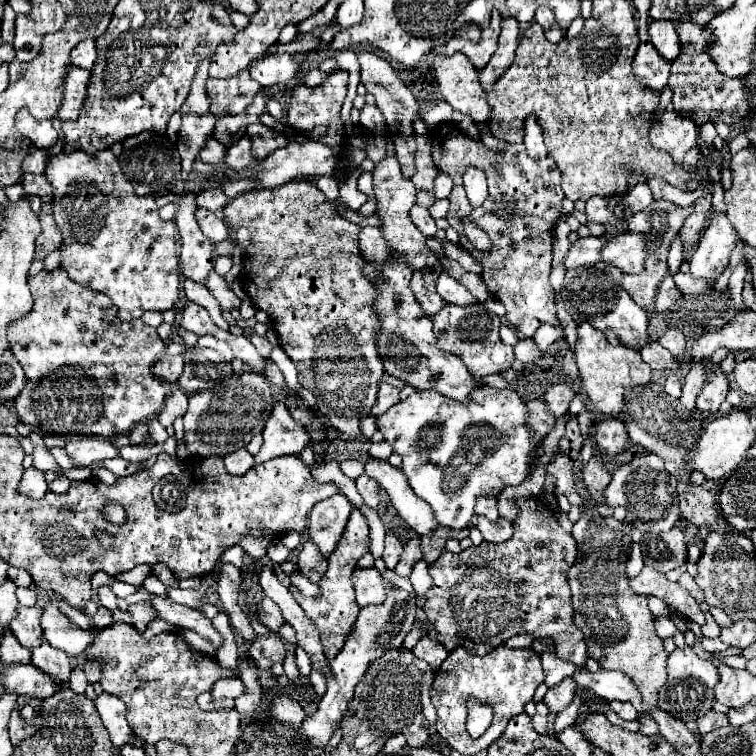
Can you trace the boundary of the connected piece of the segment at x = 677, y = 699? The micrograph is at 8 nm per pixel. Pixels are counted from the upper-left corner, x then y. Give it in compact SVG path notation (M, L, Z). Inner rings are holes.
M692 647L674 649L668 655L668 681L662 685L658 693L658 707L672 717L678 717L680 721L696 721L700 719L714 703L714 685L718 683L718 669L712 661L698 659L698 655L692 651Z

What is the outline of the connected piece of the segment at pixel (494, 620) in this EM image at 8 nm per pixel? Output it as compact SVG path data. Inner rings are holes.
M520 499L518 501L518 507L520 507L520 517L514 521L514 535L504 541L504 543L482 543L478 547L470 547L470 549L464 549L460 553L450 553L450 551L444 551L438 561L434 561L430 565L430 575L432 575L432 587L426 595L426 605L424 605L424 613L430 621L430 625L438 631L438 641L448 649L448 651L454 651L456 645L458 647L466 647L468 651L476 653L476 655L486 655L490 653L490 649L496 649L502 641L506 641L508 637L514 637L514 635L522 635L522 633L528 633L532 635L534 639L538 637L546 637L552 641L554 645L554 651L566 659L566 661L572 661L576 665L586 665L586 643L584 643L584 637L582 637L582 631L574 625L574 607L572 607L572 593L570 593L570 587L568 587L568 569L576 563L576 541L572 535L566 535L564 529L558 525L558 519L556 519L556 513L552 509L548 509L542 501L538 499Z

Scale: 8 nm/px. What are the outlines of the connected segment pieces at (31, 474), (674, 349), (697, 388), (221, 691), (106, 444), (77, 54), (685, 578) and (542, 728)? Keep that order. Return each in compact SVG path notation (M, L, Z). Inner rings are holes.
M30 467L24 471L24 477L20 481L20 491L32 499L40 499L44 493L46 493L48 485L46 485L46 479L44 479L44 473Z
M668 327L664 329L664 333L658 337L658 343L662 347L666 347L676 359L682 359L682 355L686 353L686 337L680 329L674 329L674 327Z
M694 361L684 385L682 385L682 395L680 395L680 403L686 407L686 413L694 413L696 411L696 397L702 391L702 383L708 379L708 371L704 369L702 361Z
M234 677L234 679L222 679L222 681L218 681L218 685L214 685L212 693L216 697L236 699L236 697L240 697L240 695L246 693L246 687L244 687L244 683L238 677Z
M80 437L76 441L68 441L66 451L78 467L90 465L92 461L118 457L118 447L114 447L112 441L102 437Z
M90 37L80 41L72 51L72 65L84 67L84 69L92 69L94 59L96 59L96 43Z
M682 573L682 577L678 579L678 583L698 601L698 603L702 603L704 601L704 595L702 595L702 589L698 589L698 585L694 583L694 579L692 579L692 575L690 573Z
M542 701L542 707L538 709L538 713L532 717L532 725L534 725L534 729L538 731L538 733L546 733L546 717L548 717L548 709L546 709L546 705L544 705L544 701Z

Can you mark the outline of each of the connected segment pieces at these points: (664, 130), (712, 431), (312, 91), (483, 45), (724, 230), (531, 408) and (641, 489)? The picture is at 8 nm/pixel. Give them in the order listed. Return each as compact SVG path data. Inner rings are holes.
M672 105L666 107L666 111L662 113L660 121L650 129L650 143L656 149L664 149L672 155L674 163L682 165L684 163L684 155L696 147L696 125L690 119L678 117L678 113L674 113Z
M732 411L728 415L716 417L708 421L700 433L698 445L690 451L690 457L686 459L690 469L700 471L706 475L706 479L720 479L722 475L734 471L746 457L746 451L754 443L754 431L748 423L746 411Z
M336 71L326 75L322 85L308 87L308 85L296 85L290 91L290 107L286 111L288 125L298 131L310 135L310 139L320 141L324 145L336 147L336 143L346 135L344 125L340 121L340 109L346 99L346 85L348 85L348 71Z
M492 11L492 19L486 29L482 29L480 25L462 25L450 37L450 41L446 41L446 55L460 51L480 71L496 51L500 21L502 21L502 15L498 11Z
M712 211L710 223L698 243L696 253L690 257L690 273L696 279L716 283L718 273L728 265L728 257L738 241L734 227L724 227L724 213Z
M534 399L528 401L528 419L526 423L530 425L530 429L534 431L534 437L544 439L554 427L556 427L556 417L550 413L548 403L544 399Z
M654 453L636 455L630 463L622 465L614 475L610 485L604 491L604 499L608 507L626 507L628 523L644 533L662 533L672 529L680 519L678 509L678 493L676 493L676 477L672 477L664 469L664 461Z

